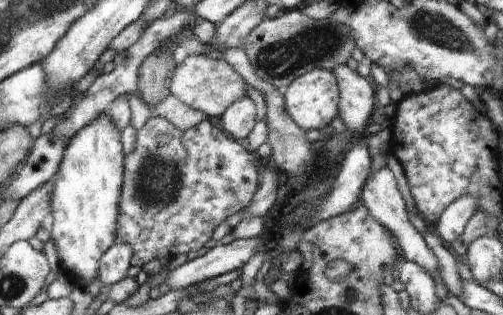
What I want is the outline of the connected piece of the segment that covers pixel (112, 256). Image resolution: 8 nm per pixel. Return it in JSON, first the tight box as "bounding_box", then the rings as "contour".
{"bounding_box":[97,242,133,285],"contour":[[[116,242],[111,249],[103,253],[99,259],[99,271],[97,271],[97,280],[101,285],[113,285],[127,276],[129,271],[133,249],[129,243]]]}

